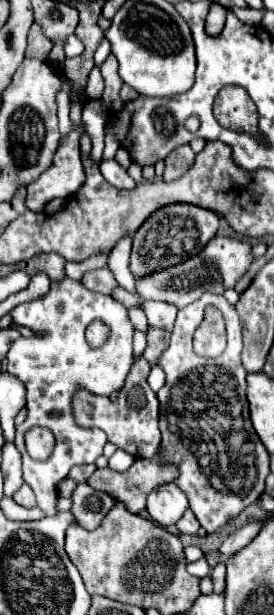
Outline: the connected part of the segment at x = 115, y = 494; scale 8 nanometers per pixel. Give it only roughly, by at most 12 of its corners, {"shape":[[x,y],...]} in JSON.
{"shape":[[156,457],[118,473],[97,469],[87,483],[140,515],[146,495],[176,469]]}

